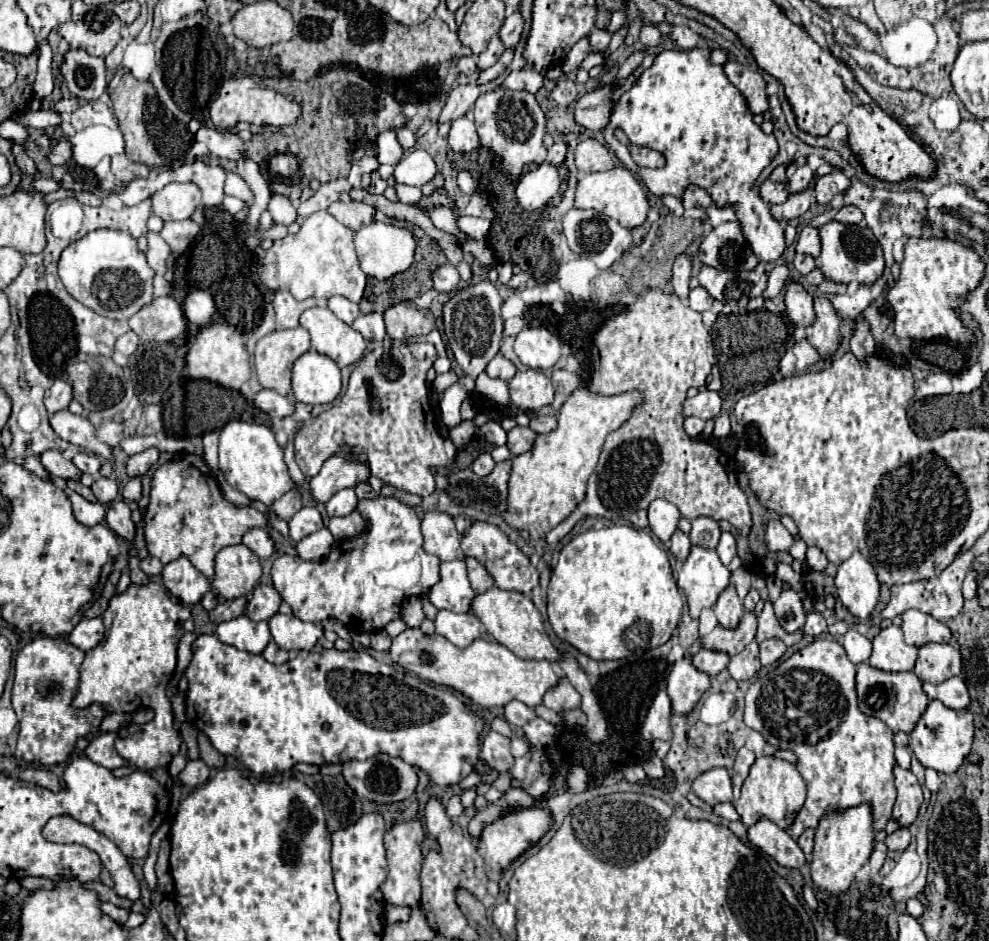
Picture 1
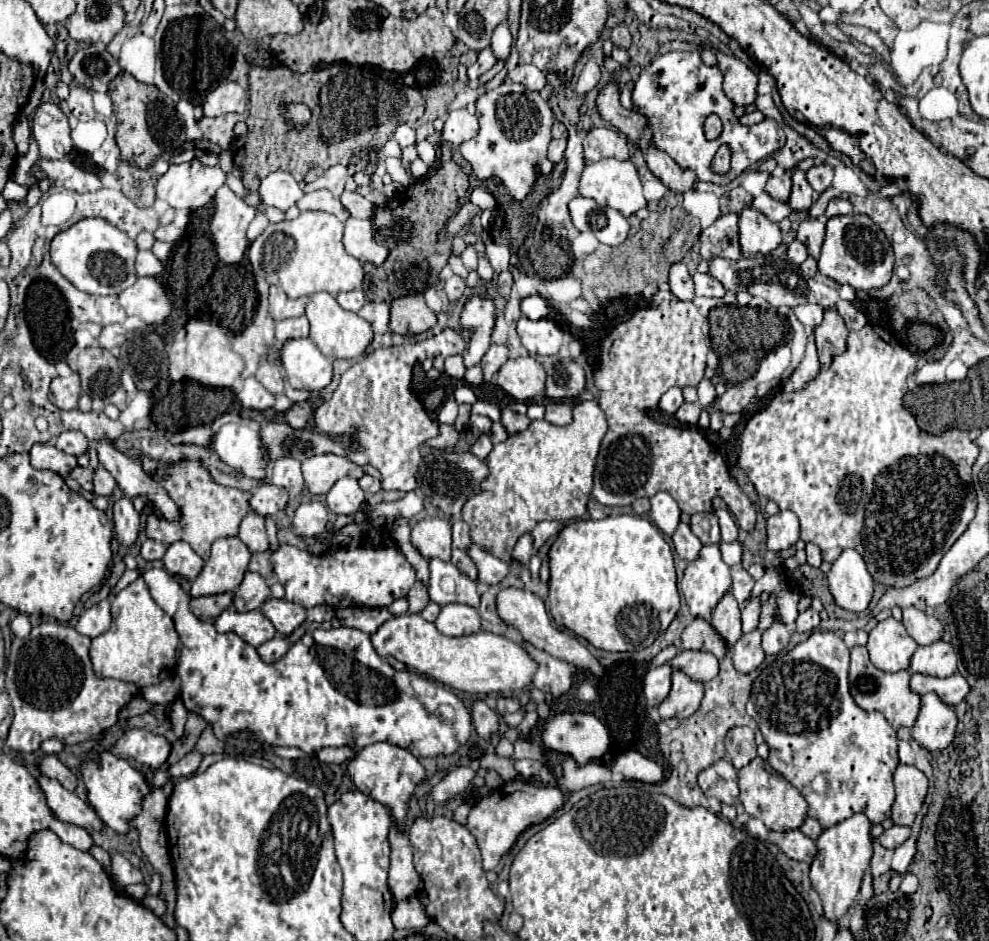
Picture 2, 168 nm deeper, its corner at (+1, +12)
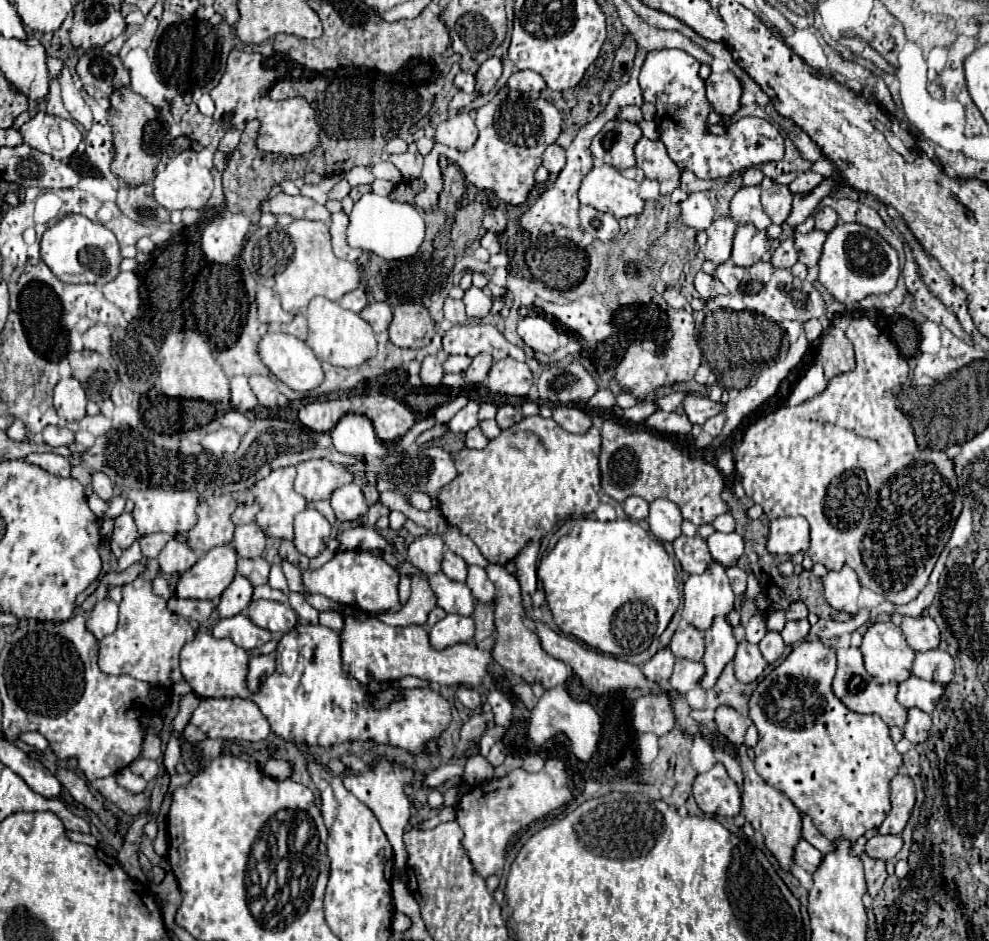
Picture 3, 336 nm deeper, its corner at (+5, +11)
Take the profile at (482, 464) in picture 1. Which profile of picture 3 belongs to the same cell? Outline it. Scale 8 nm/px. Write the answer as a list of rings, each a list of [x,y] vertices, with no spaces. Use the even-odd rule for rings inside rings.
[[[479,426],[467,432],[467,448],[477,448],[477,450],[481,450],[481,448],[487,446],[487,442],[489,442],[489,440],[483,436],[483,432],[481,432]]]

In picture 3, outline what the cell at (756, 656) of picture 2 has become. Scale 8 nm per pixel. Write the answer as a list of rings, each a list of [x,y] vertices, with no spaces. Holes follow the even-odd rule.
[[[747,640],[739,642],[733,664],[735,664],[737,680],[745,682],[745,684],[757,680],[763,674],[763,670],[767,668],[767,660],[763,658],[759,646],[757,644],[749,644]]]

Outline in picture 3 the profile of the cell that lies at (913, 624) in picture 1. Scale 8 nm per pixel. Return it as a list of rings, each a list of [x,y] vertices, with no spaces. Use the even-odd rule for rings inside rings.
[[[903,616],[901,630],[915,652],[925,652],[939,646],[939,628],[931,616]]]

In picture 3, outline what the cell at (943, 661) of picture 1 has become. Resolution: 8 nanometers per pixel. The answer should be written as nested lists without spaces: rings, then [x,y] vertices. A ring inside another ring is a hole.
[[[941,648],[919,652],[913,664],[913,674],[923,680],[935,680],[941,684],[949,684],[955,674],[955,660],[949,652]]]

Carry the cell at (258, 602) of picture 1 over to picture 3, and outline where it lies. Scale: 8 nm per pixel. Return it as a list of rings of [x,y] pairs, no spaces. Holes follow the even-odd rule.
[[[237,574],[231,586],[223,592],[217,604],[217,612],[221,618],[231,618],[235,614],[245,612],[251,600],[253,600],[253,584],[245,576]]]

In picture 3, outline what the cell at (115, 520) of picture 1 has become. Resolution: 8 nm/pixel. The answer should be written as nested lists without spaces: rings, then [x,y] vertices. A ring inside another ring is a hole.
[[[123,512],[115,518],[115,528],[113,528],[113,540],[125,550],[133,544],[133,540],[137,538],[137,528],[133,522],[133,516]]]

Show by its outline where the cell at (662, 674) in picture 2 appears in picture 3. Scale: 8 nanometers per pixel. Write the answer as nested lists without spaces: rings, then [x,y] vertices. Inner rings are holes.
[[[663,648],[659,650],[649,662],[645,662],[643,666],[643,674],[647,676],[647,680],[655,682],[661,690],[671,690],[669,686],[669,678],[671,678],[671,672],[673,672],[673,664],[675,664],[675,656],[671,650]]]

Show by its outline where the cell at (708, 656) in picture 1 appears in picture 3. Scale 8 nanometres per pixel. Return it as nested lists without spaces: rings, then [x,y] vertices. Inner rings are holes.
[[[677,658],[675,660],[675,668],[673,668],[673,676],[671,676],[671,688],[679,694],[689,692],[691,688],[695,688],[699,684],[699,680],[703,678],[703,662],[693,662],[687,658]]]

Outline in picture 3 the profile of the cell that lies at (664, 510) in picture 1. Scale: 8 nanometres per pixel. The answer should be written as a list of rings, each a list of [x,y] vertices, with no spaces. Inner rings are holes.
[[[653,500],[649,506],[649,530],[661,540],[661,542],[673,542],[677,536],[681,536],[681,510],[671,500]]]

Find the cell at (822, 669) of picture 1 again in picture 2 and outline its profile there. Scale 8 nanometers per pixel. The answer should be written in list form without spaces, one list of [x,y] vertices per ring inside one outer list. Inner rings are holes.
[[[813,631],[807,641],[793,647],[781,661],[781,655],[767,665],[753,683],[747,701],[747,713],[753,717],[769,745],[767,763],[785,777],[809,803],[809,817],[817,819],[823,829],[845,821],[855,813],[867,815],[871,825],[883,823],[895,801],[893,773],[899,765],[897,735],[879,711],[863,711],[855,705],[849,683],[849,649],[833,631]]]

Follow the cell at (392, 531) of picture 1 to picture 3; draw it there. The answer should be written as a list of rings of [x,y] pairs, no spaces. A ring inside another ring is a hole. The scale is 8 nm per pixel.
[[[335,552],[335,556],[317,570],[301,570],[307,594],[323,594],[329,600],[357,608],[359,612],[395,612],[401,608],[397,586],[399,574],[383,558],[367,552]]]

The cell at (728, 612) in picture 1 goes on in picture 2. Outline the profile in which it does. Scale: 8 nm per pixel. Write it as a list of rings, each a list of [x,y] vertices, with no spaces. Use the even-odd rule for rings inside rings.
[[[731,593],[723,595],[723,599],[717,603],[713,617],[711,617],[713,629],[719,633],[719,637],[727,643],[727,649],[731,653],[733,645],[741,639],[741,613],[739,603]]]

